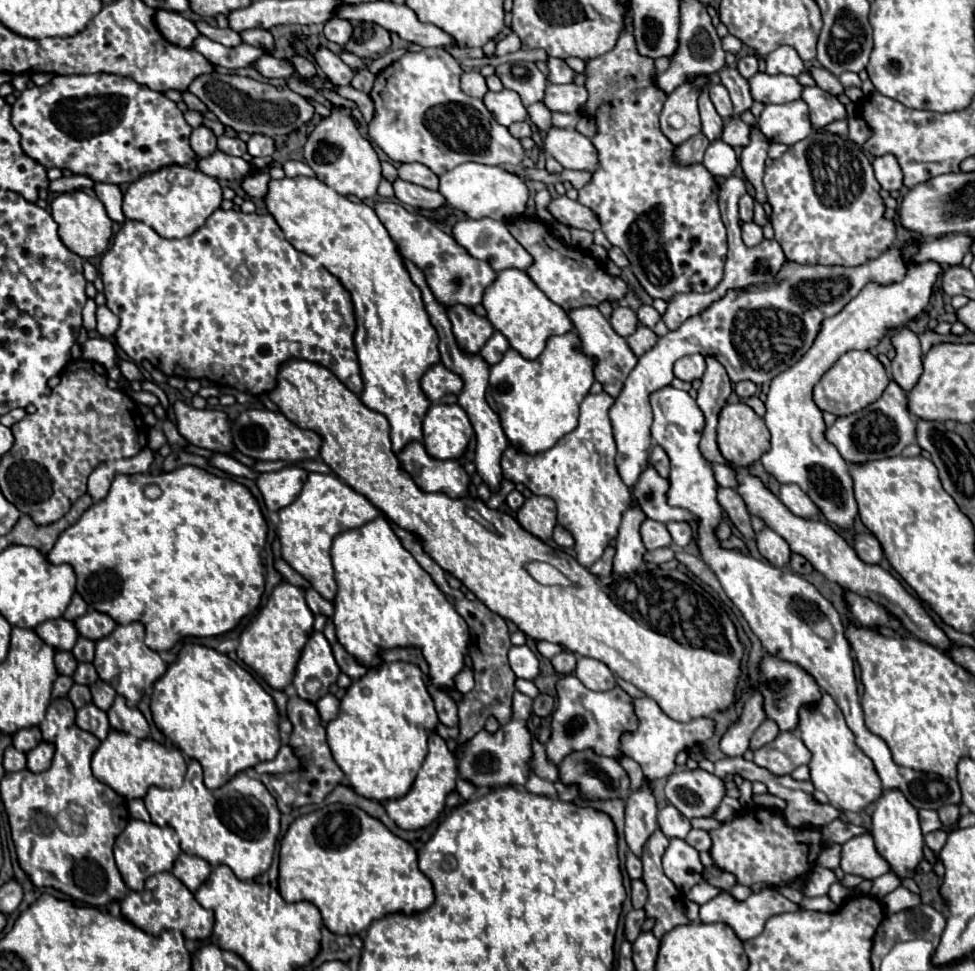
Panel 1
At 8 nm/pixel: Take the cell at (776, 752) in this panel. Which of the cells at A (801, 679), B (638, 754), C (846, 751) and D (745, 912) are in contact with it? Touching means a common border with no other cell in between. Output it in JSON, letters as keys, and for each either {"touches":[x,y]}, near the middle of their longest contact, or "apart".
{"A":{"touches":[788,731]},"B":"apart","C":{"touches":[806,746]},"D":"apart"}

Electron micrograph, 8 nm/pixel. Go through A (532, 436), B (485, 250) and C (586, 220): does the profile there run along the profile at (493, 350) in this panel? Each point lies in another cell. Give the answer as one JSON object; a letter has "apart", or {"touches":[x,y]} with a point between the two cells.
{"A":{"touches":[500,359]},"B":"apart","C":"apart"}

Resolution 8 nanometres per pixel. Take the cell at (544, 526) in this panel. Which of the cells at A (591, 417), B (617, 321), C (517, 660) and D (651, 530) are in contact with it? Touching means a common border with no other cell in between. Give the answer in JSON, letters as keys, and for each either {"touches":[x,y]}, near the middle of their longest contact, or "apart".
{"A":{"touches":[552,500]},"B":"apart","C":"apart","D":"apart"}

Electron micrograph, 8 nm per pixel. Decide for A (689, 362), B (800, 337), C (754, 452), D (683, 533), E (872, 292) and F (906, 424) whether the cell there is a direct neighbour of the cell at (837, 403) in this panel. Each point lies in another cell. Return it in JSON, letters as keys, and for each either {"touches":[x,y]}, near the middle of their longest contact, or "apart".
{"A":"apart","B":"apart","C":"apart","D":"apart","E":{"touches":[828,369]},"F":{"touches":[867,404]}}

